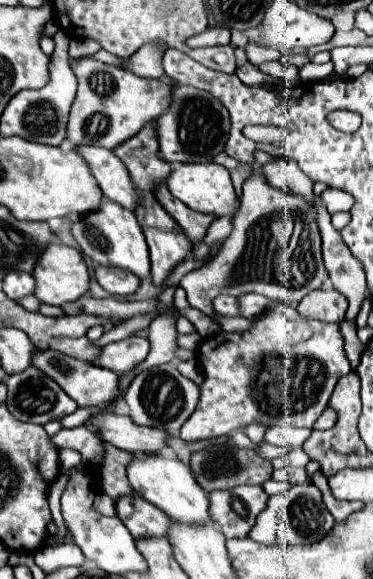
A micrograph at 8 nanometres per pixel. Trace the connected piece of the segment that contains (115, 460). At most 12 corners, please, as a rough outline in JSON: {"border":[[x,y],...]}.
{"border":[[108,442],[96,476],[98,488],[112,500],[134,494],[126,478],[132,454]]}

